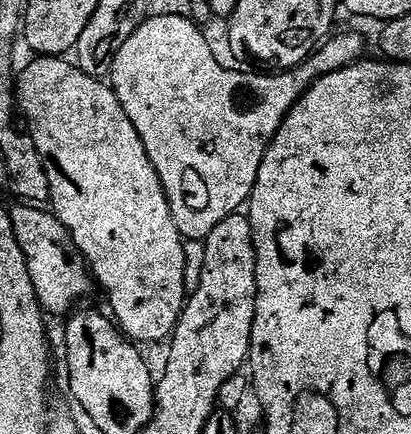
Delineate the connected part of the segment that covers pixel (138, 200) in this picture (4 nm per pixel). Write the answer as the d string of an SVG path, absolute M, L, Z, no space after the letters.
M38 56L37 61L33 61L25 70L20 70L17 79L17 104L19 113L29 120L28 132L33 138L35 147L45 164L47 171L47 183L49 184L49 200L51 209L56 214L66 229L76 252L80 254L86 266L91 270L96 284L105 288L105 293L109 296L109 305L113 308L111 317L119 326L122 333L134 343L142 346L153 345L156 341L168 342L173 336L173 330L177 328L177 321L181 317L181 311L185 308L187 294L185 292L185 280L183 271L185 270L185 241L180 231L175 227L175 219L171 215L171 207L167 195L163 191L163 183L147 155L147 147L143 147L143 139L139 139L139 131L135 131L135 123L127 119L127 111L119 103L119 99L113 94L112 88L104 80L87 75L77 68L72 60L65 57L42 57Z

